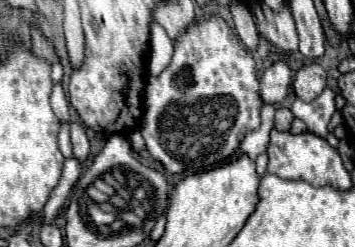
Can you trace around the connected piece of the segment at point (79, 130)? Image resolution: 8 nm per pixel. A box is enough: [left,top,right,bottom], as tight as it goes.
[71,123,89,161]

